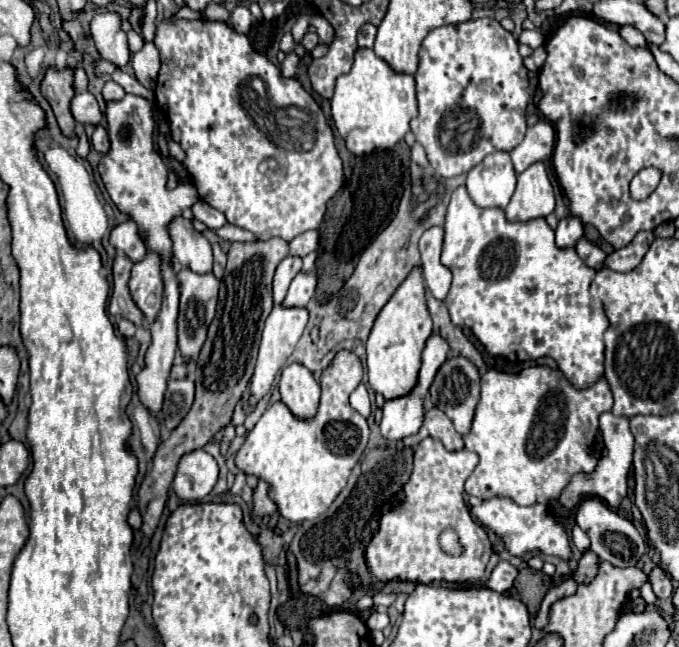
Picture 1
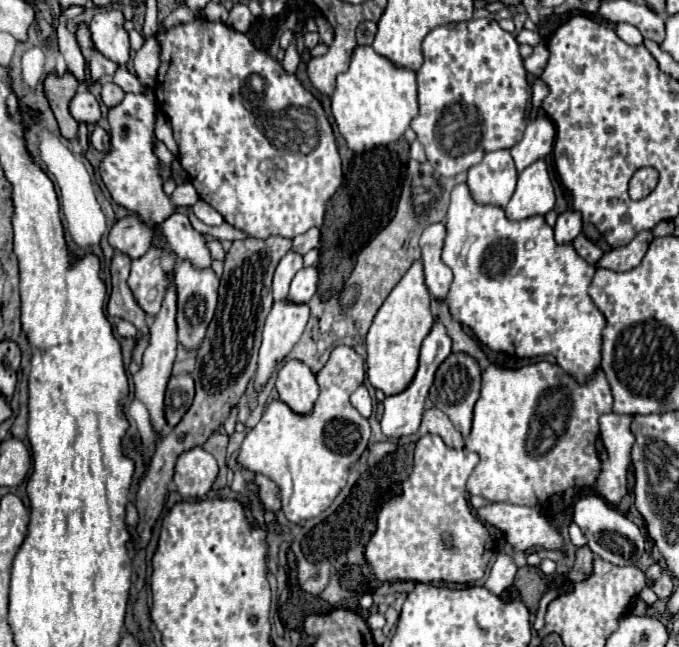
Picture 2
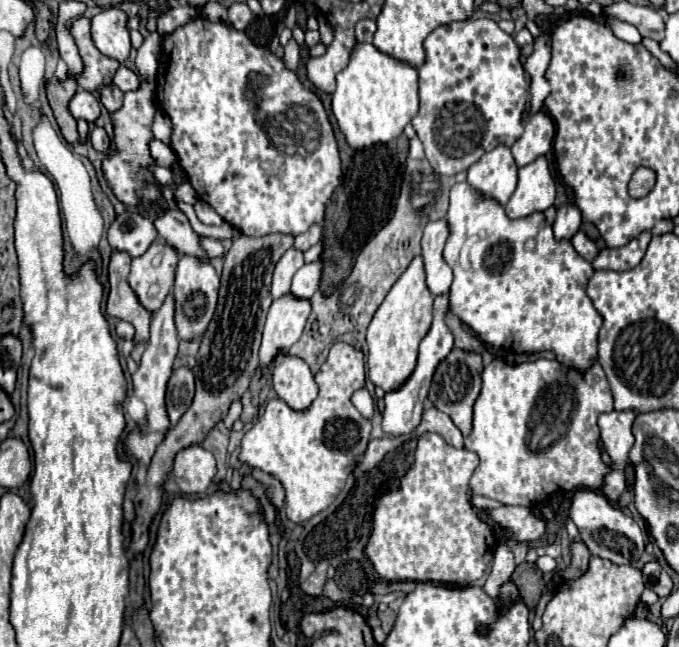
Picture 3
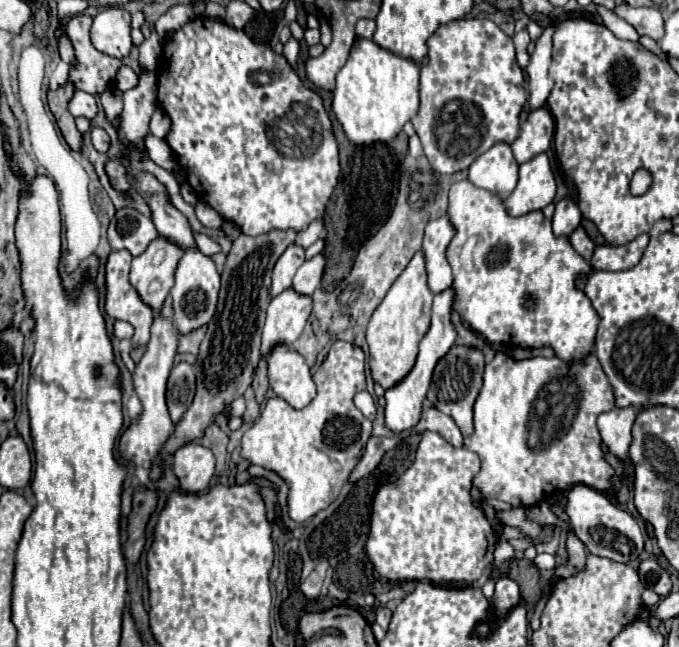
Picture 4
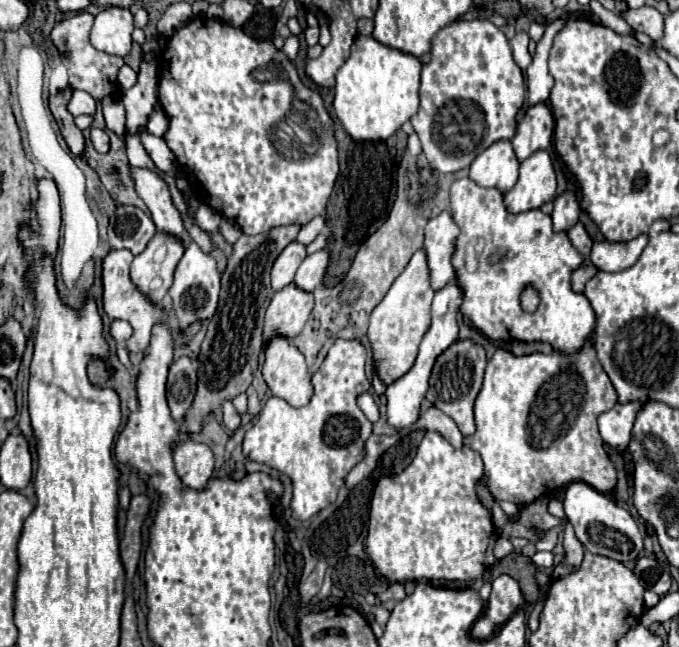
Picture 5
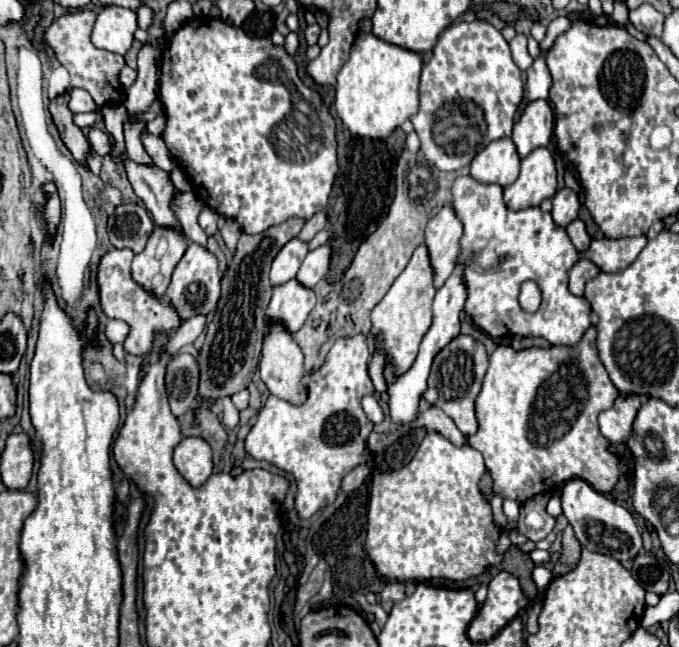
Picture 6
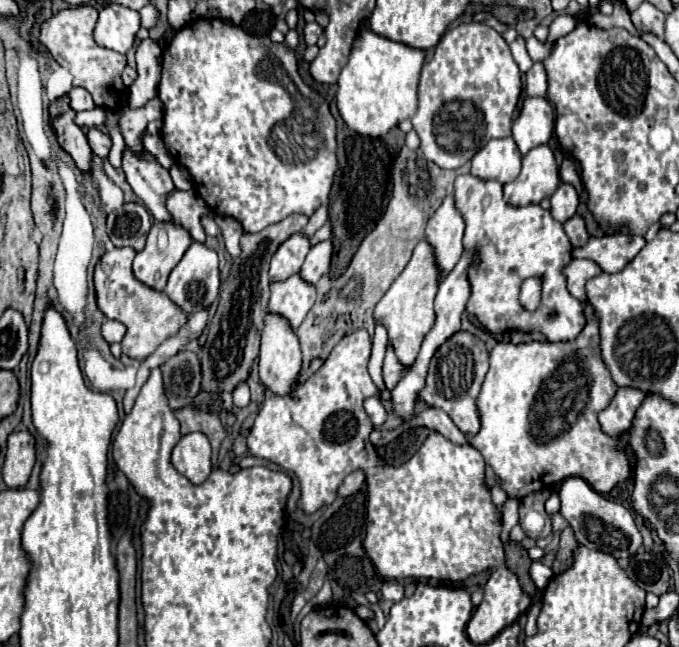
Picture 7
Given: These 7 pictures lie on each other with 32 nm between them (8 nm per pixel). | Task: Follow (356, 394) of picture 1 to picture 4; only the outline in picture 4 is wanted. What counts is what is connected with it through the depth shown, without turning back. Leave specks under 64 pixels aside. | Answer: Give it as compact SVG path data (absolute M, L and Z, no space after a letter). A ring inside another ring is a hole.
M366 390L354 396L354 404L360 408L360 412L362 412L368 420L374 420L374 418L376 418L376 402L374 402L374 398L372 398Z

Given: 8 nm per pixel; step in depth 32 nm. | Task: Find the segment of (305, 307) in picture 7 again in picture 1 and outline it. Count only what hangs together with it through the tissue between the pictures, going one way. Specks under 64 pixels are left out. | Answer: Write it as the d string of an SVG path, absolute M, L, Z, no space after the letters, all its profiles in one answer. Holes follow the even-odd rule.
M276 304L270 312L270 316L266 318L266 326L262 332L262 344L260 344L260 354L258 354L258 364L252 376L252 396L250 396L250 404L254 406L270 388L270 384L274 382L274 378L280 374L280 370L284 368L288 356L292 354L296 342L300 340L304 326L308 322L308 310L306 308L286 308L282 304Z

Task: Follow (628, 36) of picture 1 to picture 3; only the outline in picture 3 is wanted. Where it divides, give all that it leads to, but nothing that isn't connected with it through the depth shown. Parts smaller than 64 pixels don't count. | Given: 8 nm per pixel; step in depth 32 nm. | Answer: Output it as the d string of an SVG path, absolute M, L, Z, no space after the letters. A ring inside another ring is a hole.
M604 14L604 22L606 22L606 26L608 26L620 40L626 40L626 42L630 42L630 44L638 44L638 42L642 40L642 36L636 32L636 28L634 28L632 24L624 24L622 20L616 20L616 18L608 16L608 14Z

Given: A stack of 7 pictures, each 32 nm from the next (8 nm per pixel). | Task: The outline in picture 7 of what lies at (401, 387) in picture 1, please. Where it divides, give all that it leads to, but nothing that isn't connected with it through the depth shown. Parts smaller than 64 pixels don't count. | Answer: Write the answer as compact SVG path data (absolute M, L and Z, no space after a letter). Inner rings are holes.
M422 238L418 242L418 246L414 248L412 260L404 268L404 272L392 282L392 286L388 288L388 292L376 304L374 318L386 324L388 338L394 344L396 356L406 366L414 364L414 360L416 360L416 356L420 352L422 340L426 338L426 334L436 324L434 298L436 298L436 292L438 292L438 286L440 286L440 274L442 272L440 272L440 266L436 264L434 248L428 244L426 238Z

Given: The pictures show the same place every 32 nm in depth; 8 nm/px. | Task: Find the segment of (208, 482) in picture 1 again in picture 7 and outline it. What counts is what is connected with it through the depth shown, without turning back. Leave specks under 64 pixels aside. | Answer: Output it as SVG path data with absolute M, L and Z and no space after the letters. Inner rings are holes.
M188 432L172 450L172 466L190 482L202 484L212 472L210 442L202 432Z

